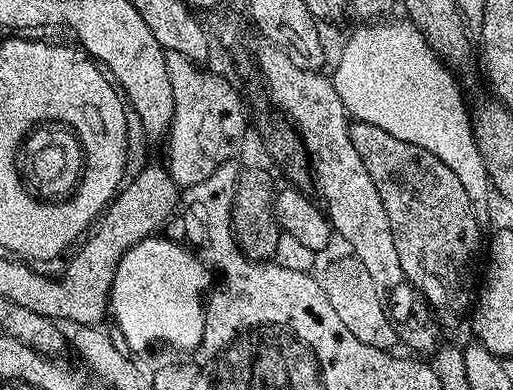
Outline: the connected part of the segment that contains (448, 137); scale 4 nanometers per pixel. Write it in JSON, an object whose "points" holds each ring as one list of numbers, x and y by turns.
{"points":[[382,19,377,23,367,24,366,29,358,29,346,41,346,46,342,49,342,54,338,57,338,66,332,72,332,80,336,91,340,95,340,99,344,103,347,114,354,121,363,121,364,123,372,123,372,127,380,127,380,131,388,131,388,135,396,135,396,139,400,139,404,143,412,143,416,147,424,147,424,151,432,151,432,155,436,155,436,159,440,159,440,163,444,163,444,167,448,167,452,171,452,175,456,175,456,179,460,179,460,183,464,183,464,191,468,191,470,200,475,203,481,203,486,196,491,196,492,186,490,184,490,176,484,167,484,159,480,155,480,151,476,147,476,139,474,138,474,123,472,120,471,110,466,109,466,101,462,98,462,89,458,86,458,81,453,77,451,66,447,65,437,53,431,49,430,44,426,42,426,36,417,29,409,20,390,21,391,19]]}

